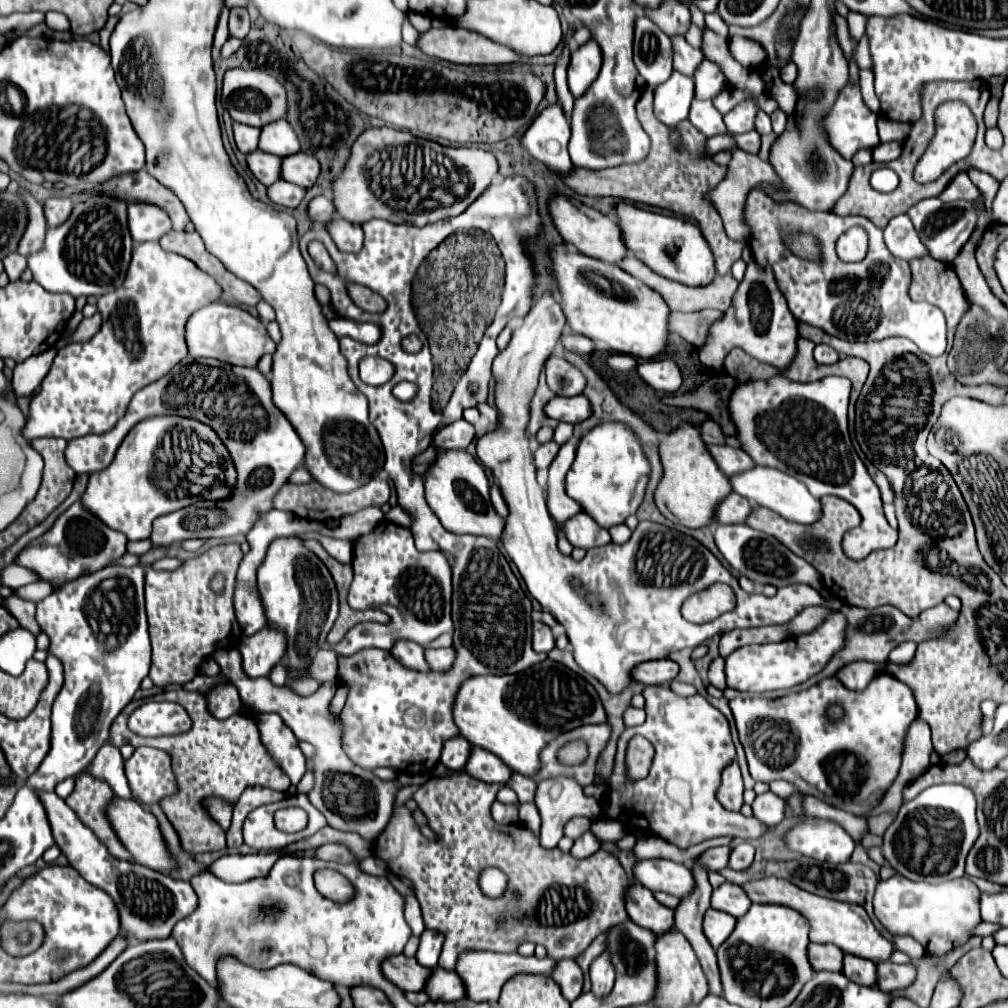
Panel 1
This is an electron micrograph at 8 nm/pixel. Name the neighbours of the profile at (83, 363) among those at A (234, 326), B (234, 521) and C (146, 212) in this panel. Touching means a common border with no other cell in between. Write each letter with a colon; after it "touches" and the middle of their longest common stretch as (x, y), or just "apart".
A: touches (187, 321)
B: touches (128, 404)
C: touches (146, 240)

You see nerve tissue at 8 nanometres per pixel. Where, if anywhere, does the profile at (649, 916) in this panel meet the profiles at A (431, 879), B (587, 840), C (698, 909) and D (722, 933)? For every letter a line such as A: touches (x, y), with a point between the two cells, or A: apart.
A: touches (625, 901)
B: apart
C: touches (674, 919)
D: apart

